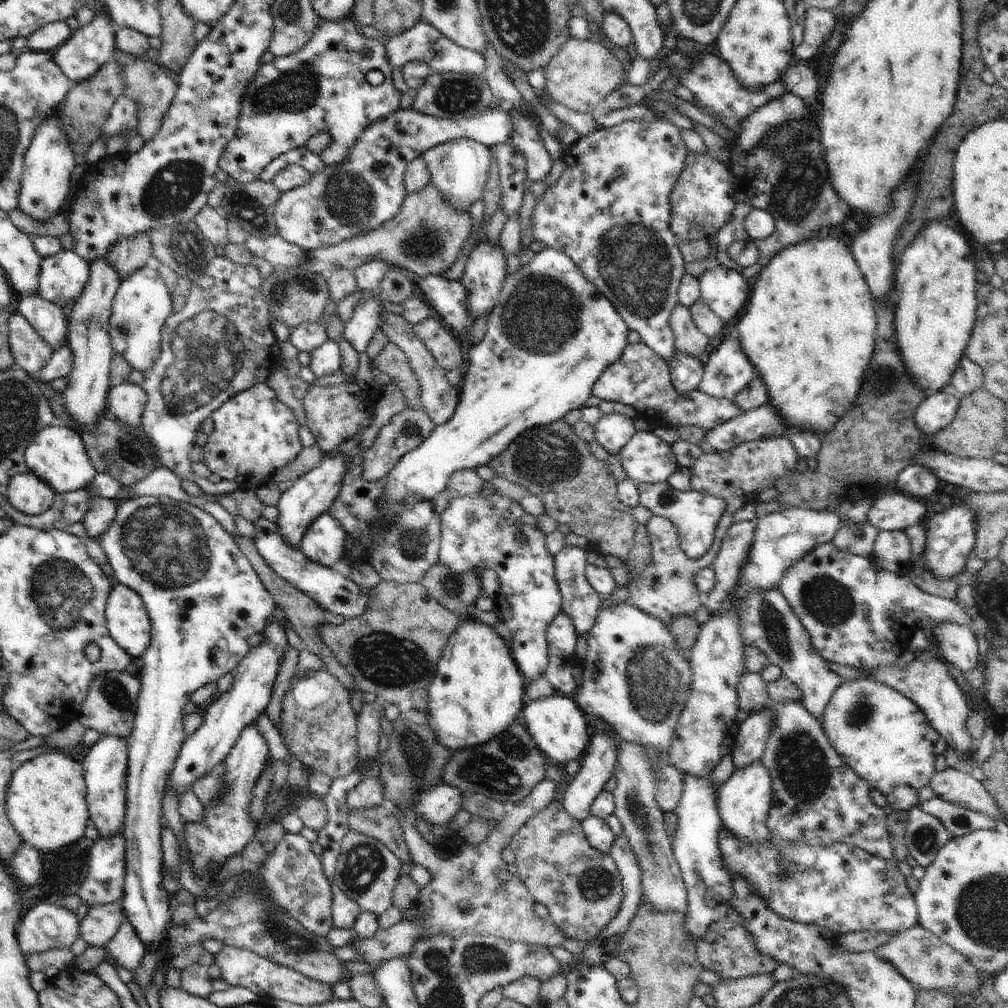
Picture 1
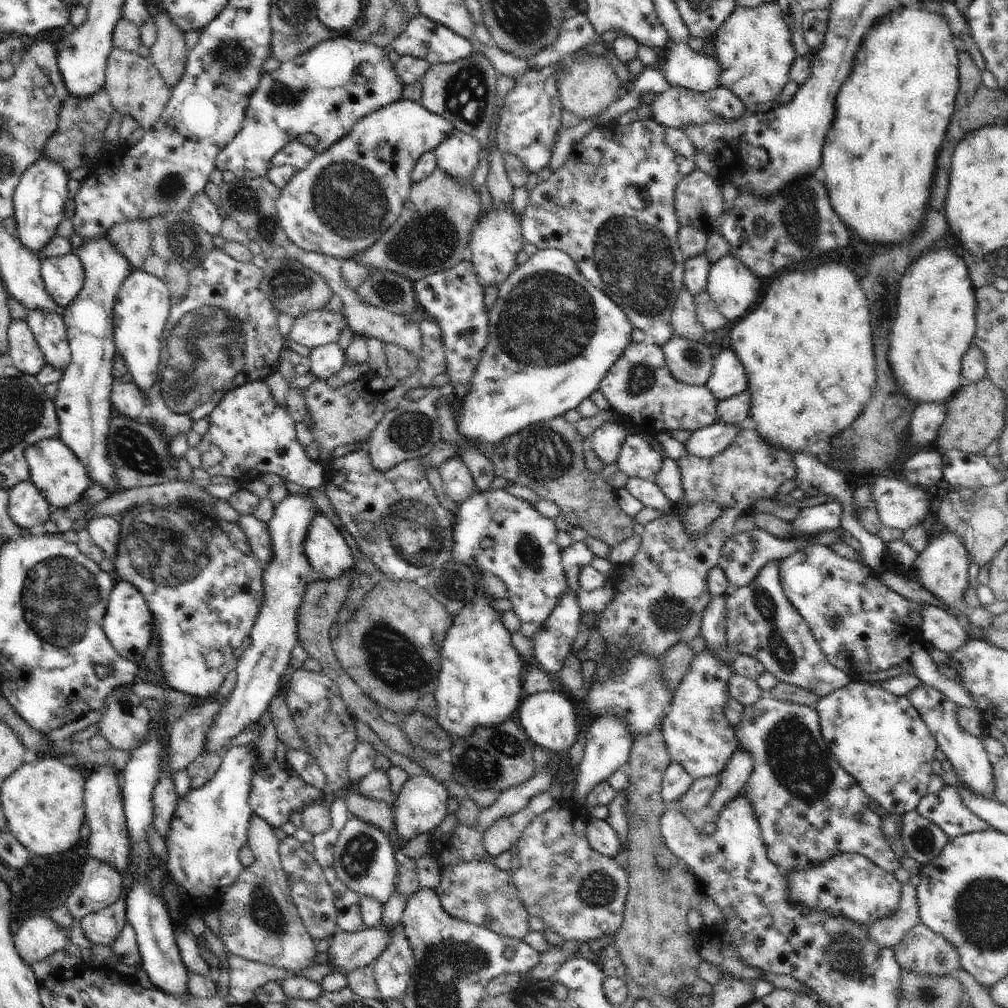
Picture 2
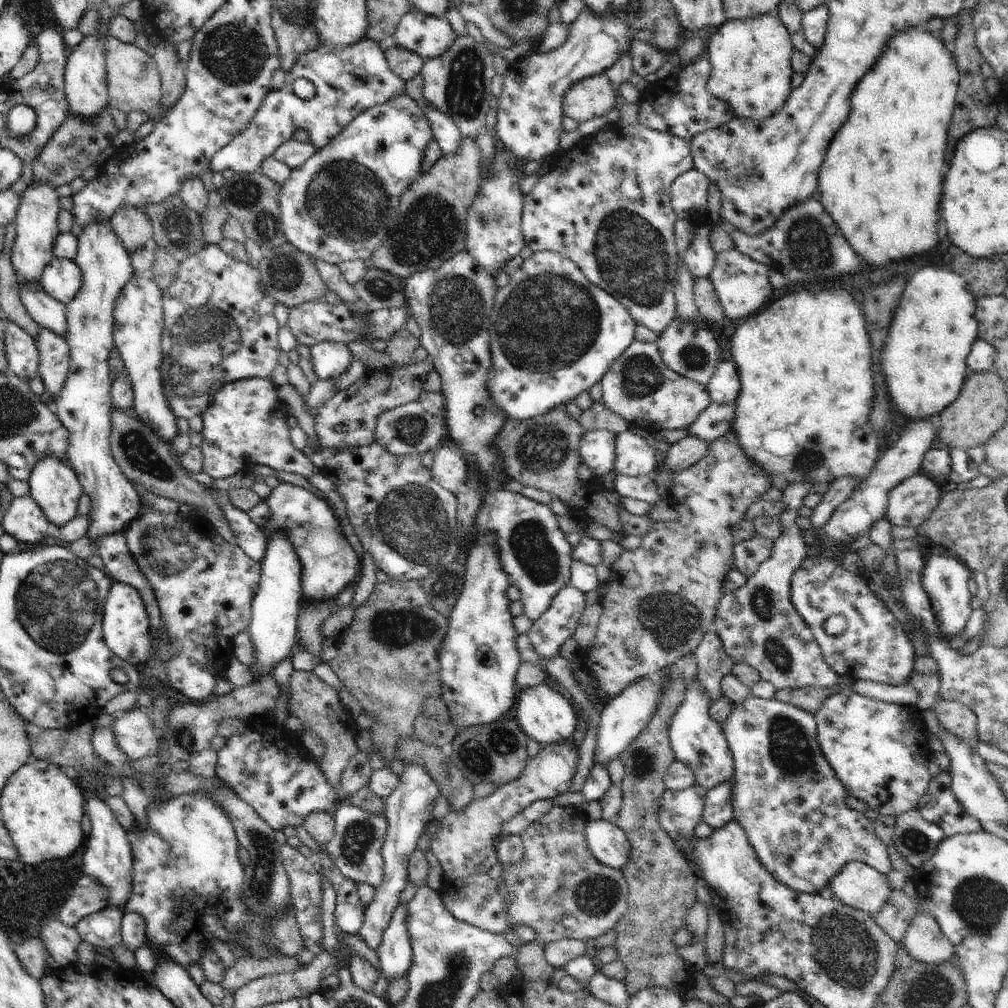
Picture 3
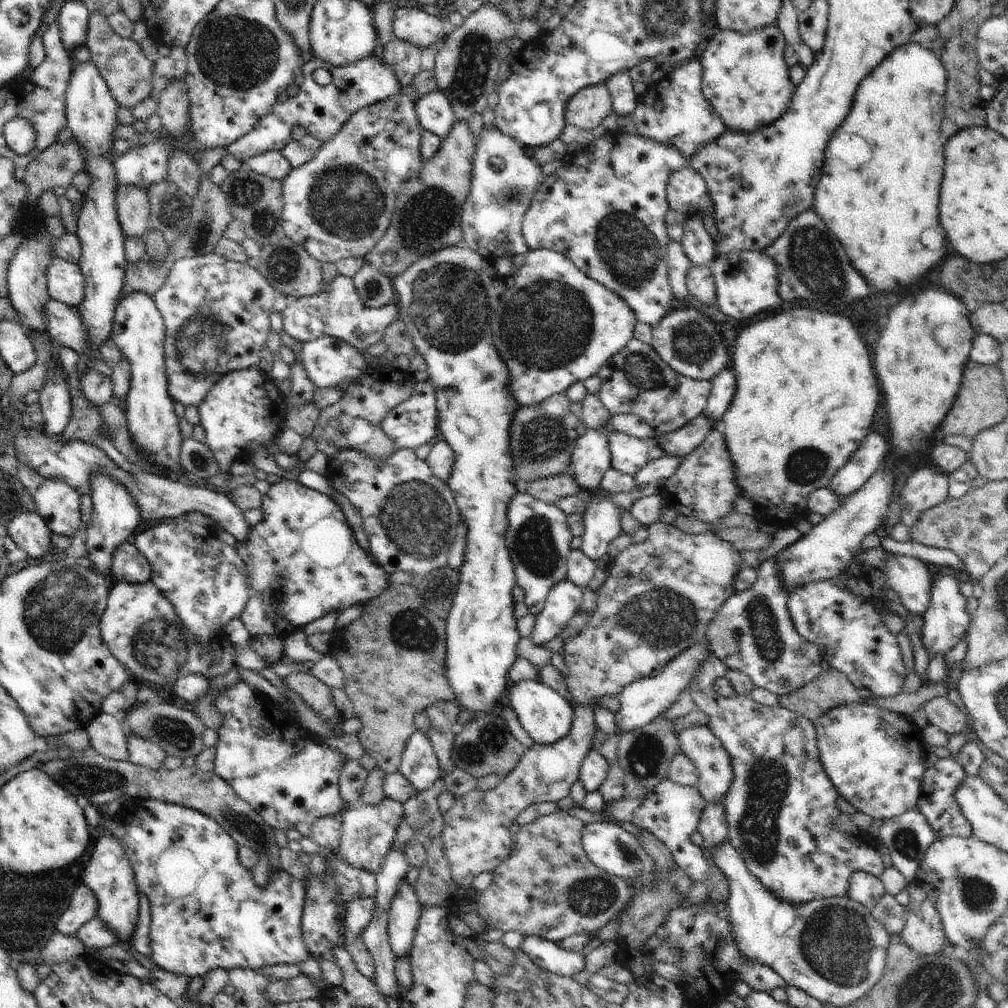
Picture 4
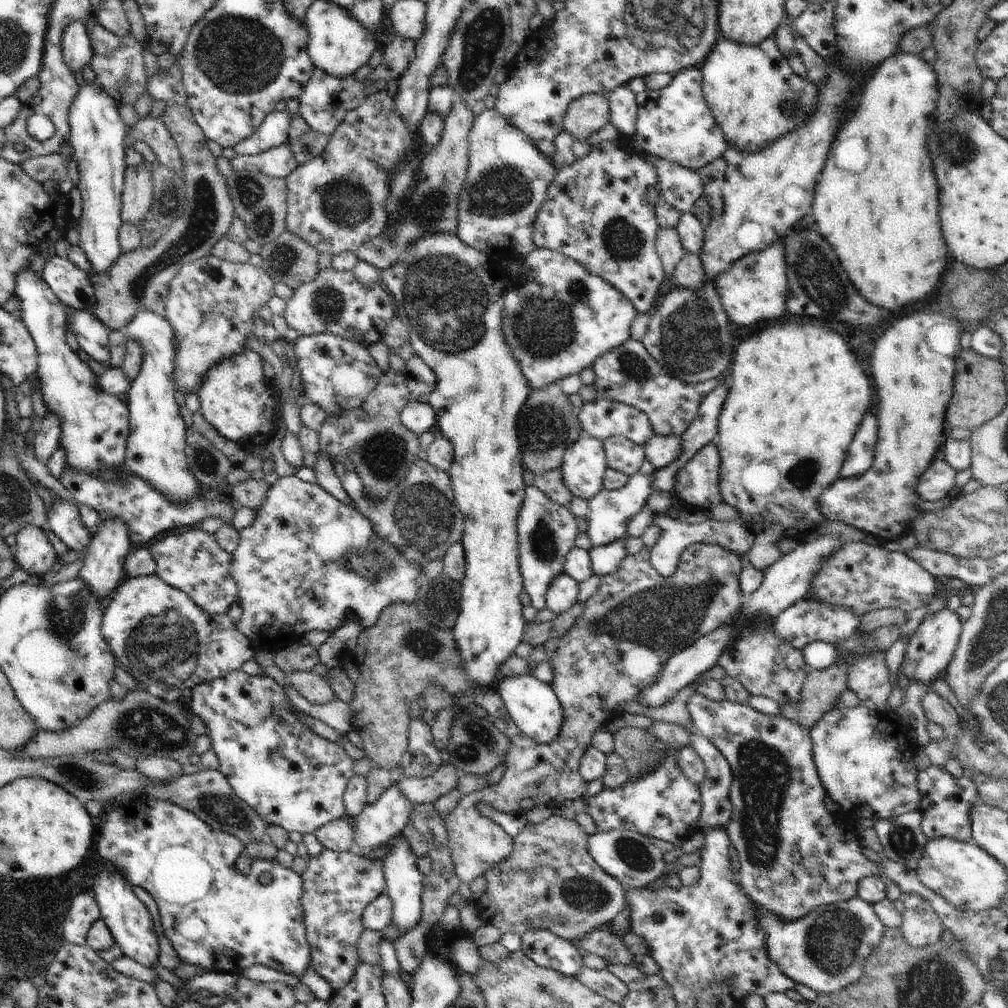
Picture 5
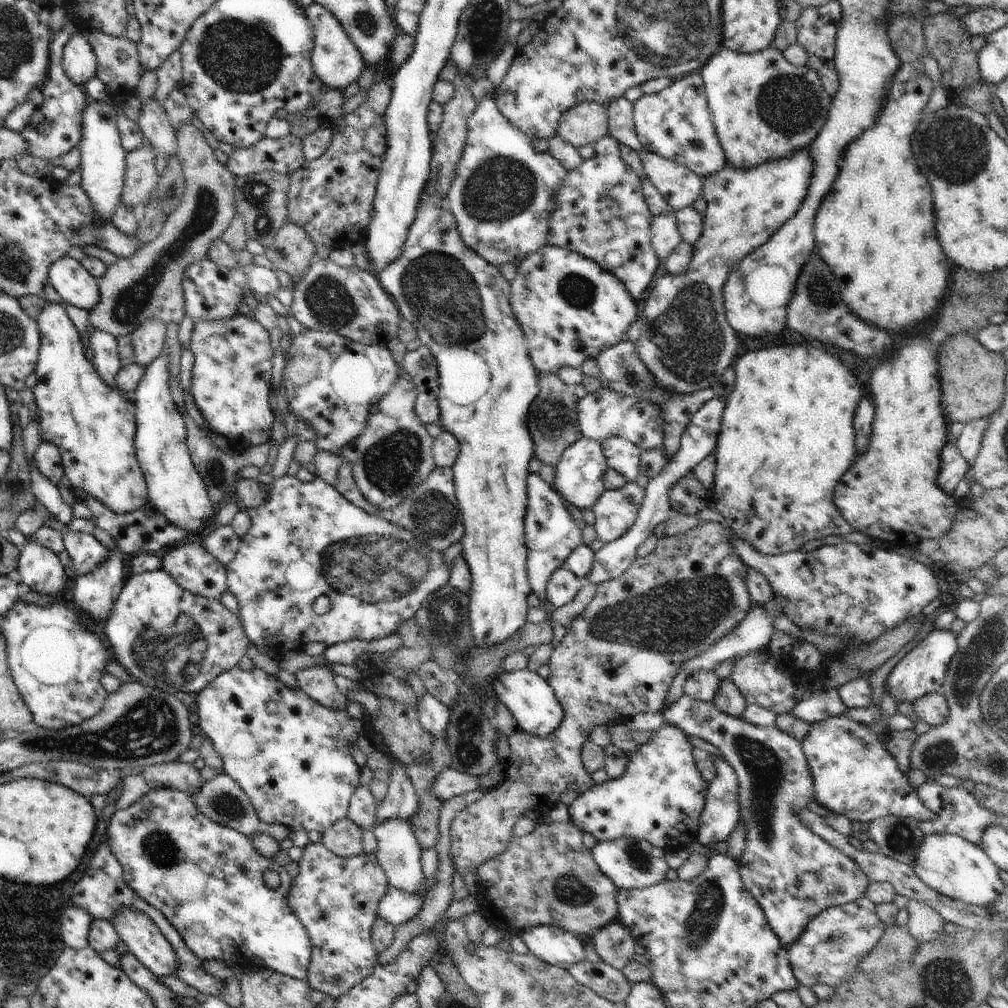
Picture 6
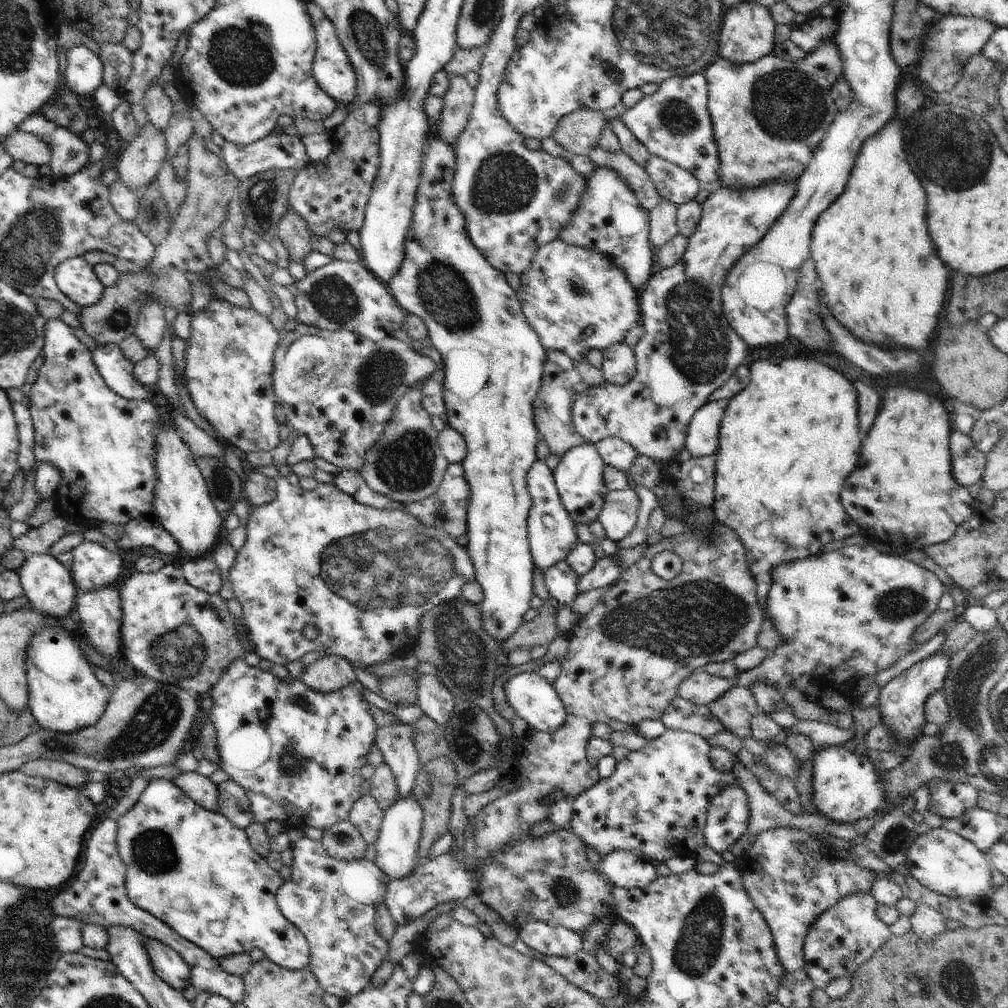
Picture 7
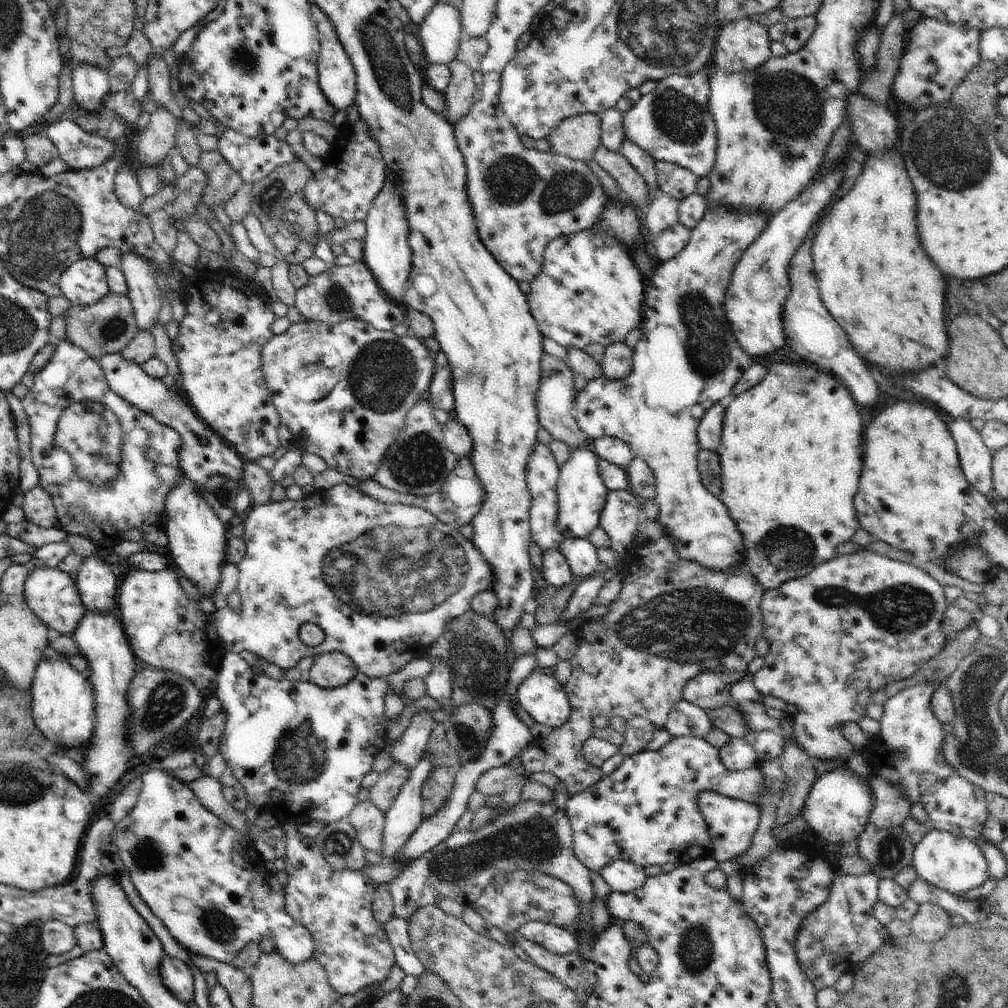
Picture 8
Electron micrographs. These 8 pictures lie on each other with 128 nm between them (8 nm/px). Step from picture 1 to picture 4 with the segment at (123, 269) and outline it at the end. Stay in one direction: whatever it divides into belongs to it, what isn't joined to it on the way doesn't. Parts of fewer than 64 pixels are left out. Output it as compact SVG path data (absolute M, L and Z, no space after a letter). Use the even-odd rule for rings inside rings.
M120 184L116 193L116 212L125 238L144 238L150 229L148 189Z

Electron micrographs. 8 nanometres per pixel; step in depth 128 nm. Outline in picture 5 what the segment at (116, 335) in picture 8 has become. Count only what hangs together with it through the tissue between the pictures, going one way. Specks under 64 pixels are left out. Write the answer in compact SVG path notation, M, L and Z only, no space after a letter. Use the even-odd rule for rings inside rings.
M167 102L166 110L162 113L161 118L164 120L164 124L166 124L166 128L170 131L172 138L174 138L174 142L176 142L182 155L182 162L184 162L183 175L187 192L186 206L182 216L172 226L167 228L166 234L154 246L140 246L126 254L120 255L115 264L110 266L108 272L91 274L91 281L95 290L95 297L97 298L97 304L92 309L92 313L112 331L121 331L123 328L126 328L126 324L130 320L134 320L138 312L146 312L146 310L166 319L166 298L168 298L168 292L170 292L170 283L176 278L180 268L210 255L214 244L225 236L236 217L226 184L227 176L219 173L216 157L207 147L206 135L202 132L200 126L196 124L187 103L176 104L175 102Z

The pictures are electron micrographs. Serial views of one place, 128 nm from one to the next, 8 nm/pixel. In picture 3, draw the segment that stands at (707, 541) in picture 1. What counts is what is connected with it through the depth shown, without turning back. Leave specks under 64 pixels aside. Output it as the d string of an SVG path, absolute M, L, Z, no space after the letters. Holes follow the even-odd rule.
M617 473L614 478L613 492L622 497L635 498L656 504L661 499L658 494L655 480L646 476L626 476Z

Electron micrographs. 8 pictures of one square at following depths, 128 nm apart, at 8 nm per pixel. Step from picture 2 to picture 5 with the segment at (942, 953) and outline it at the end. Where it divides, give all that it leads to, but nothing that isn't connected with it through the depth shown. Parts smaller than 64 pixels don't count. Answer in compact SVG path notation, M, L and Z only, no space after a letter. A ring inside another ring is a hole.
M902 893L905 906L901 930L907 944L912 948L924 948L941 940L945 925L926 898L920 894Z

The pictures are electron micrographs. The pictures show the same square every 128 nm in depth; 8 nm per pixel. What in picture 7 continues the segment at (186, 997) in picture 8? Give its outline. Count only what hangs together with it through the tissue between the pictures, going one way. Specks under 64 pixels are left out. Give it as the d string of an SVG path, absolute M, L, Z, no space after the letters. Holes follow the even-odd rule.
M147 937L144 946L154 972L170 988L184 992L191 985L188 964L170 946Z

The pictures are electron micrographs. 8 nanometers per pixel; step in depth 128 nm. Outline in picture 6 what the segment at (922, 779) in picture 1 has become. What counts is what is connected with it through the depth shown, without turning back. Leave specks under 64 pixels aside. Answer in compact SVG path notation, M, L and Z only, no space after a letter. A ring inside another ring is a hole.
M844 715L832 716L812 725L802 744L814 780L815 800L822 807L827 807L837 815L843 815L849 821L871 824L874 820L888 816L914 818L919 822L933 820L934 814L919 800L917 790L912 788L907 776L900 771L898 762L885 747L888 737L889 734L886 734L881 726L856 722Z

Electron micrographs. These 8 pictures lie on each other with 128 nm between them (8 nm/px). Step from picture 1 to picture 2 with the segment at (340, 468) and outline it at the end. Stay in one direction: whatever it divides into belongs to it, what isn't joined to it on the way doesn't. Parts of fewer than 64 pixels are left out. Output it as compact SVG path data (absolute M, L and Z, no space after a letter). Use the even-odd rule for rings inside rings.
M289 494L276 505L272 520L267 524L272 537L272 560L263 570L264 604L249 634L250 646L242 653L235 668L236 686L225 696L226 702L210 726L206 740L208 752L221 751L224 745L234 736L238 736L246 726L262 722L267 715L266 710L270 706L270 701L283 685L285 674L290 672L291 652L299 643L298 608L302 604L306 588L315 581L304 550L304 540L308 534L308 526L316 514L318 507L310 496Z

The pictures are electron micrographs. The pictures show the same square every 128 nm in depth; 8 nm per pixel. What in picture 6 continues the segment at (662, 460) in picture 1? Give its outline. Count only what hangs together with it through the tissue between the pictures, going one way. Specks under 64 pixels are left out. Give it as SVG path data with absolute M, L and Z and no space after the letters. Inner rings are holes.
M611 437L601 443L609 468L614 468L627 481L636 481L639 476L641 454L638 446L621 437Z

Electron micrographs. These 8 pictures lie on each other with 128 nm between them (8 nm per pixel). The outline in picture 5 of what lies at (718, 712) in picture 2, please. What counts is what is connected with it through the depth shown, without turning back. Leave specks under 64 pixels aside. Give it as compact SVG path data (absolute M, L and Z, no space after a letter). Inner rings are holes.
M693 731L690 734L689 744L696 750L696 754L704 760L706 764L706 778L698 785L701 792L702 811L700 814L698 826L703 834L708 834L714 828L725 828L732 820L732 810L734 810L731 800L730 791L733 781L733 772L728 759L710 742L709 738L704 738L702 734Z

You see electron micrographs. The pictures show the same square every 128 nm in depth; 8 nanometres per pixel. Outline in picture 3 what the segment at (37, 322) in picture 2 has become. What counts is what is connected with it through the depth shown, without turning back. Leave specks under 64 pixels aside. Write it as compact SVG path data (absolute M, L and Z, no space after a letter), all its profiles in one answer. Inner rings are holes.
M42 327L38 330L38 338L35 341L40 359L37 375L42 377L46 392L51 395L55 403L60 396L60 390L64 388L69 371L69 345L65 338L60 338L54 332Z

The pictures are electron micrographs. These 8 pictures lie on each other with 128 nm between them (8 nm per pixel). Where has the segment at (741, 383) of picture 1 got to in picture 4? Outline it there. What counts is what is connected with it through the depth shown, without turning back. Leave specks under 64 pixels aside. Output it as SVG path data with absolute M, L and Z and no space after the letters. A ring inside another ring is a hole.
M726 368L711 382L712 388L702 414L706 418L710 418L712 422L720 423L722 415L728 410L734 394L736 394L736 374L732 372L731 368Z

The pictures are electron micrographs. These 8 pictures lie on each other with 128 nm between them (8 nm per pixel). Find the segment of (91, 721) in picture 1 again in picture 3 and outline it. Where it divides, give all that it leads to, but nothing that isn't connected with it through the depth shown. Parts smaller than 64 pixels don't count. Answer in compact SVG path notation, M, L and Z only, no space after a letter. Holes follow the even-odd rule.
M136 705L112 724L116 742L129 760L158 756L159 736L147 710Z

